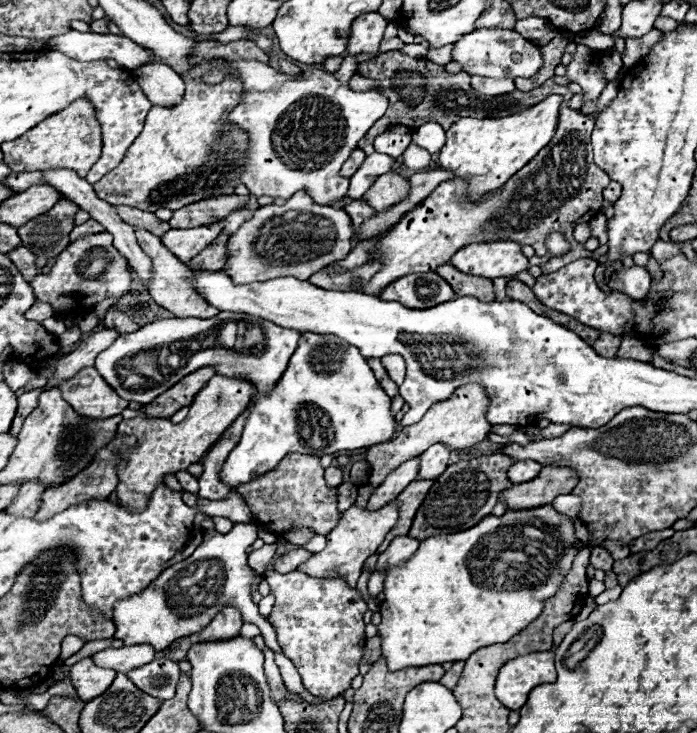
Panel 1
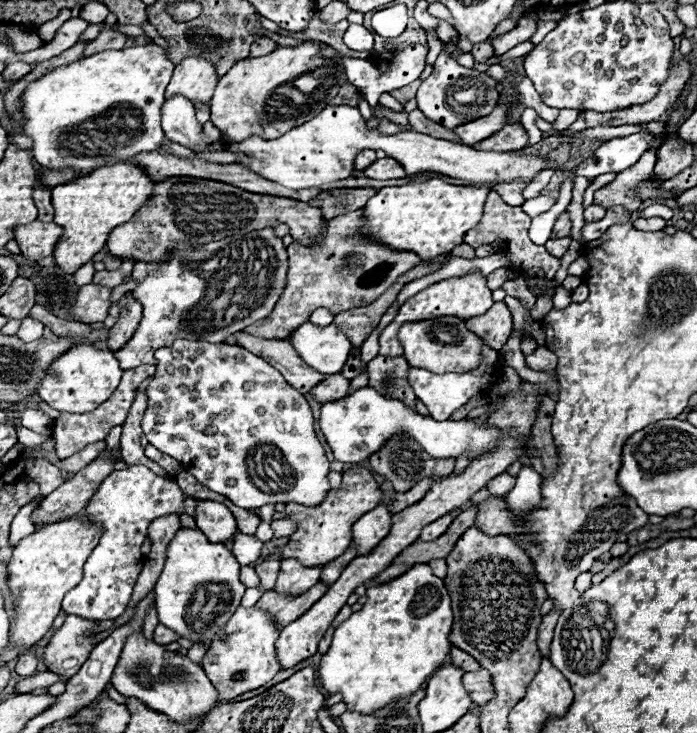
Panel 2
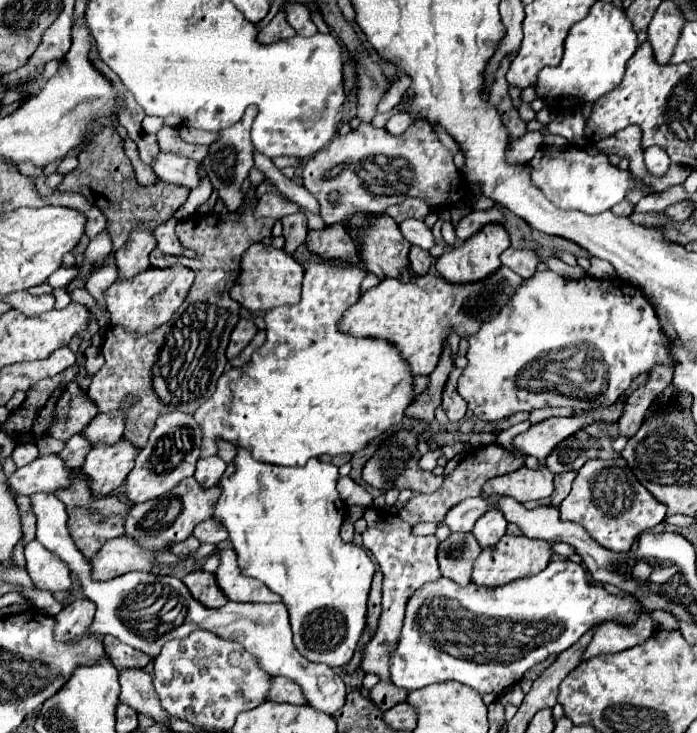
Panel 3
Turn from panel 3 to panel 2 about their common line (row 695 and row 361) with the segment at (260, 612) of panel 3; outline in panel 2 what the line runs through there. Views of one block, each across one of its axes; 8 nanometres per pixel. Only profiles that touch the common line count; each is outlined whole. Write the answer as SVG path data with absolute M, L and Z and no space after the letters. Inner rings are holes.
M306 322L292 332L290 342L298 356L320 374L338 374L352 350L350 340L336 324L320 328Z

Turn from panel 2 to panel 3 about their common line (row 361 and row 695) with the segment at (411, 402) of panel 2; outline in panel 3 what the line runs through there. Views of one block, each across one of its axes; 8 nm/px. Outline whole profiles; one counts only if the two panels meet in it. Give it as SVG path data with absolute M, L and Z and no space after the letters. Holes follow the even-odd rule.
M378 682L372 690L370 690L370 698L374 700L374 704L384 712L388 708L392 708L394 704L398 702L404 702L406 700L406 690L404 688L398 688L390 682Z

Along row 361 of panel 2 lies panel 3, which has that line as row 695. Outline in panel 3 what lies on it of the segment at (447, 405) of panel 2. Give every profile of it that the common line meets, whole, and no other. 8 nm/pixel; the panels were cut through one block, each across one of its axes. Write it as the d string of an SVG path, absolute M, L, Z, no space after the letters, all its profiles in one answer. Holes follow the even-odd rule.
M552 560L542 572L512 580L498 588L486 588L478 584L458 586L448 578L440 578L418 588L406 604L400 642L390 656L392 684L410 692L434 682L458 680L480 692L484 704L490 704L492 696L500 696L500 692L504 692L508 686L520 682L528 668L546 660L550 654L560 654L568 646L576 644L576 640L592 626L606 620L630 624L636 620L640 610L642 606L636 598L618 598L608 594L602 586L590 584L588 570L570 560Z

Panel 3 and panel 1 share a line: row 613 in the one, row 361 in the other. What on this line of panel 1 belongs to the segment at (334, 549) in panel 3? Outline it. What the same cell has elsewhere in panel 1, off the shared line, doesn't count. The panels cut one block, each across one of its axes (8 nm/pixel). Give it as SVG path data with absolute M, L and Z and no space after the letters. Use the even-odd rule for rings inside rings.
M304 332L300 336L298 348L292 354L280 382L276 382L266 394L254 400L250 414L246 418L240 442L226 458L220 478L230 488L234 488L240 482L248 482L256 474L268 472L290 452L324 456L324 454L334 454L340 450L356 450L362 446L374 446L380 442L388 442L394 430L396 430L396 420L390 414L390 398L380 388L378 380L374 378L374 372L370 370L360 350L344 342L342 338L336 338L330 334Z

